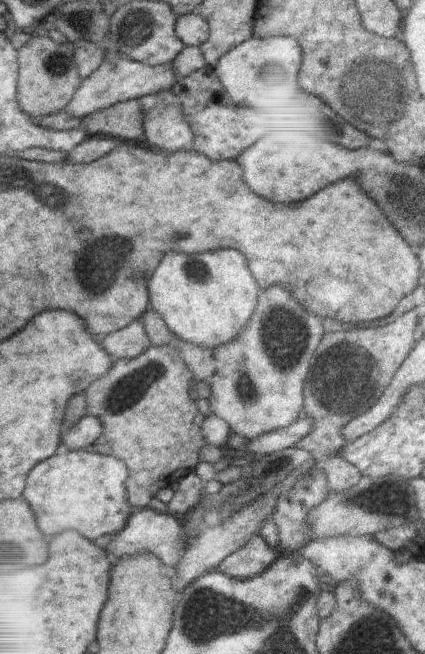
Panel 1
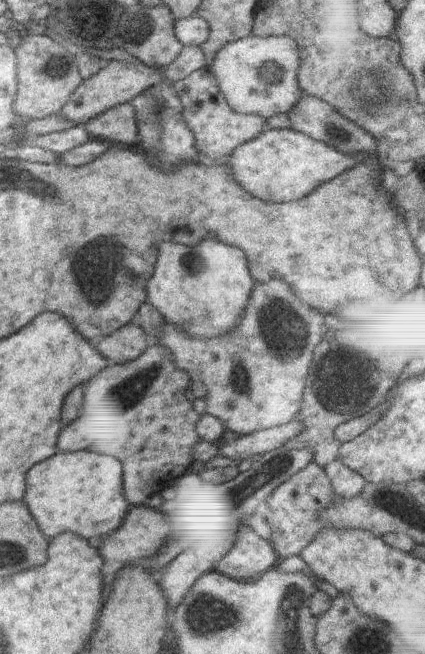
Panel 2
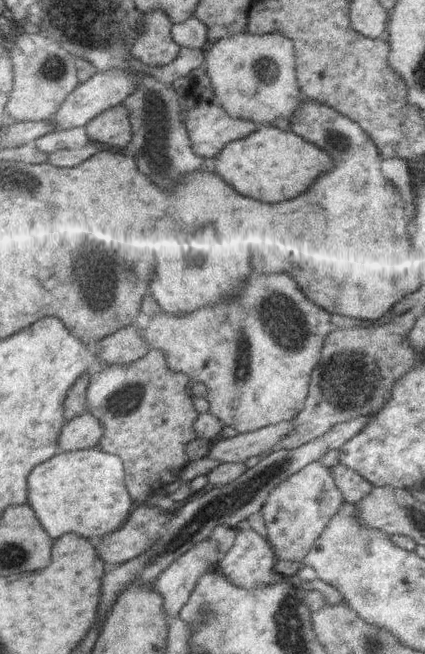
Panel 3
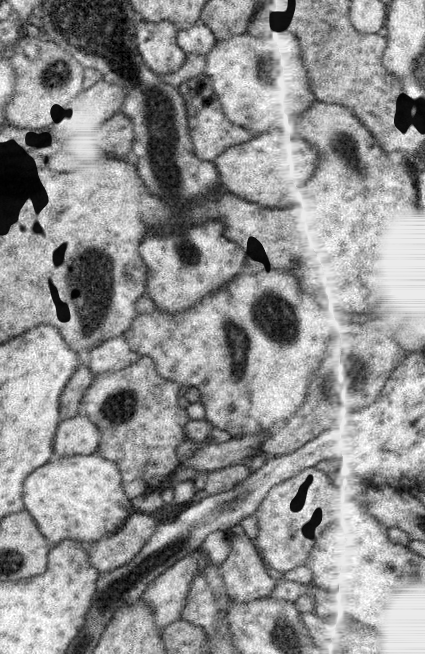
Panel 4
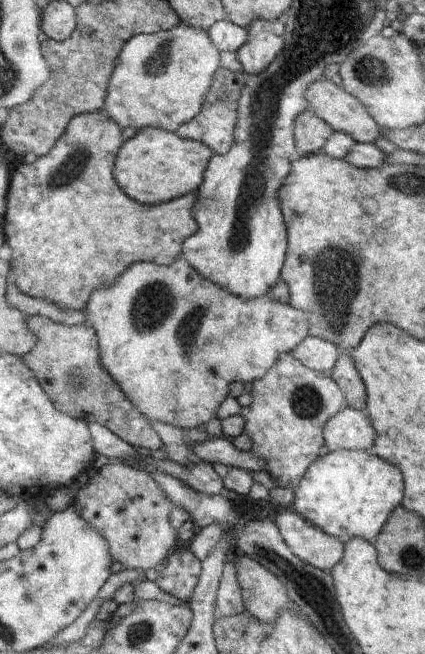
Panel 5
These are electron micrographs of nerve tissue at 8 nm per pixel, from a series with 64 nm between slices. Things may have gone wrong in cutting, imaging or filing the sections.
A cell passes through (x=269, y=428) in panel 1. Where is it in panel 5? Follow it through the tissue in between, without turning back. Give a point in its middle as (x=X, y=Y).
(x=173, y=343)

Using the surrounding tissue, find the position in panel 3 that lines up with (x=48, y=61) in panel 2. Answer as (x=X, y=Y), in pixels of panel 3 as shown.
(x=44, y=61)

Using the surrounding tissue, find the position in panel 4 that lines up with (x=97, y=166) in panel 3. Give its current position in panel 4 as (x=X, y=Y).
(x=101, y=171)

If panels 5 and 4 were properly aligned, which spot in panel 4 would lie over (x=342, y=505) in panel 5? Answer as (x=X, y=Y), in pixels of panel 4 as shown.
(x=82, y=510)

